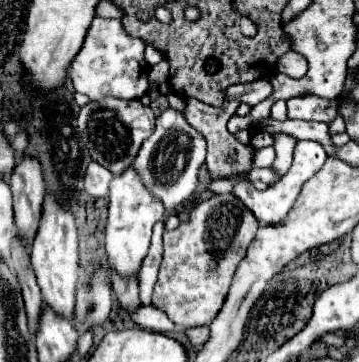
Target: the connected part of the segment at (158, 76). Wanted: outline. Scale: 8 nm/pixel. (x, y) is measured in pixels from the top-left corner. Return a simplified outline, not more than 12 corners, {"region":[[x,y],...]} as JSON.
{"region":[[169,61],[149,69],[151,81],[163,83],[169,77]]}

